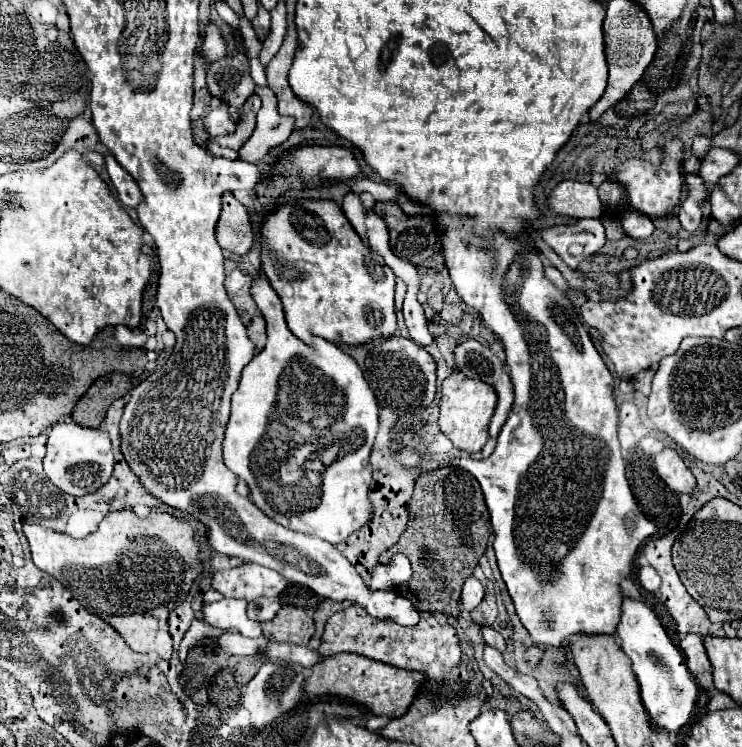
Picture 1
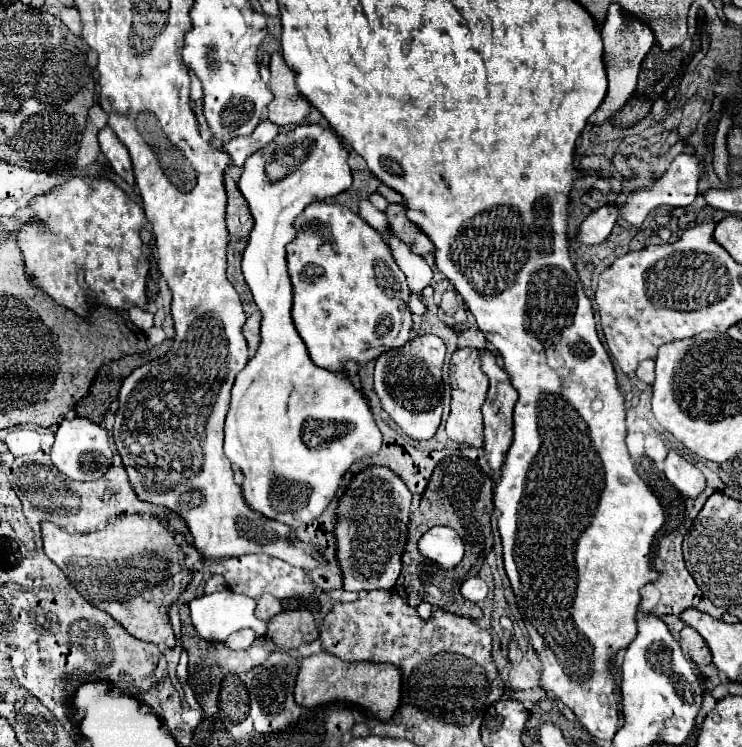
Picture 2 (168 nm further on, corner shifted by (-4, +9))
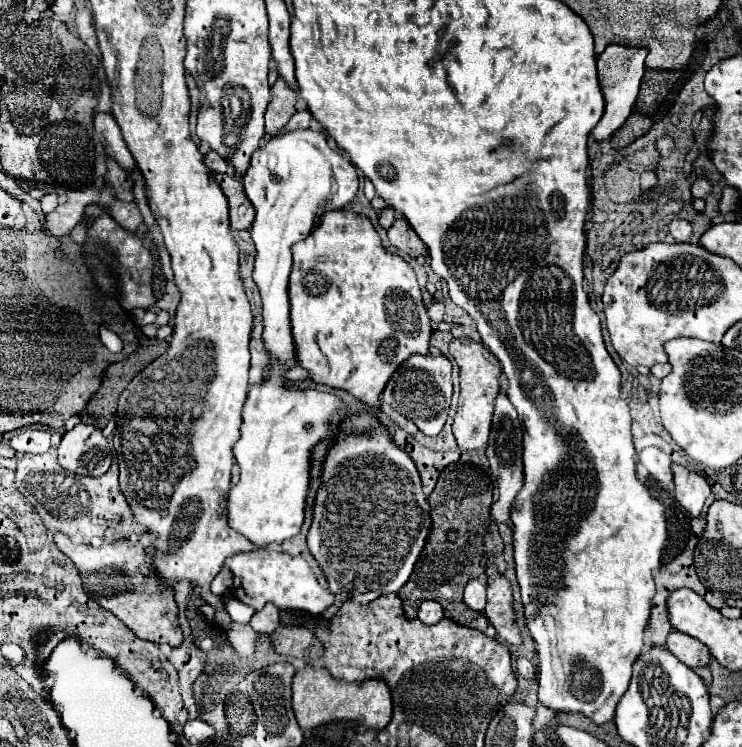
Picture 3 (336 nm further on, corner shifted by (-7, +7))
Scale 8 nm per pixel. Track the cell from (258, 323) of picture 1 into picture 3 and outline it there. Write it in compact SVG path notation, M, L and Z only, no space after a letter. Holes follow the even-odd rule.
M257 317L253 321L253 331L251 331L251 365L259 365L263 371L265 371L265 365L267 365L267 351L263 349L263 341L261 341L261 319Z

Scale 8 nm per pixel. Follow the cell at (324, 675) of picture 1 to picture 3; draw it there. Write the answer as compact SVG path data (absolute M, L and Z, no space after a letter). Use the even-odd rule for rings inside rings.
M309 663L293 677L293 711L301 729L315 729L317 725L339 719L361 721L371 729L385 729L393 715L393 701L389 685L383 679L345 683L331 677L325 667L315 667Z

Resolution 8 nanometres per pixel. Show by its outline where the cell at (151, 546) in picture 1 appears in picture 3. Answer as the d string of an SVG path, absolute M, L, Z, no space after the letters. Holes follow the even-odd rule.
M55 533L55 545L79 569L85 593L121 619L139 639L167 643L171 647L181 645L183 633L177 623L177 605L173 599L175 591L157 575L153 557L141 547L141 543L129 545L127 539L117 539L113 543L103 543L101 547L91 547L75 545L67 535Z

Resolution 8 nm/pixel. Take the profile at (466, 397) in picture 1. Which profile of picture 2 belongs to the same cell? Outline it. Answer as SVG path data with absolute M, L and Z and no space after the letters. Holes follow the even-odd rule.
M456 349L450 361L450 387L452 387L452 407L446 421L446 433L452 441L470 447L482 447L484 442L482 405L488 391L488 377L480 367L478 349Z

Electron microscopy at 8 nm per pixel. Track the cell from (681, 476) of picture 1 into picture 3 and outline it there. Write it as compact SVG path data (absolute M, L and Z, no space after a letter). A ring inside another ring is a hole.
M673 465L671 469L673 469L673 481L675 481L675 499L691 513L691 517L697 517L701 513L705 499L711 493L709 483L701 475L681 465Z

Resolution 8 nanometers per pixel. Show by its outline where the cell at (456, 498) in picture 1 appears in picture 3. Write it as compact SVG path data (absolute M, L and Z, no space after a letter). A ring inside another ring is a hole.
M451 463L447 465L447 469L443 469L429 497L431 521L433 521L431 533L425 541L425 547L419 555L419 561L415 563L415 569L409 581L399 591L407 619L417 617L417 609L425 599L435 599L437 603L443 605L445 617L457 621L459 625L479 629L479 631L485 631L489 627L489 621L483 613L471 611L465 605L463 589L467 581L485 573L485 565L491 555L497 555L503 551L499 529L489 515L491 501L493 501L491 493L493 493L493 481L489 473L485 473L481 467L473 463ZM449 529L455 529L459 533L457 543L447 543L445 537Z

